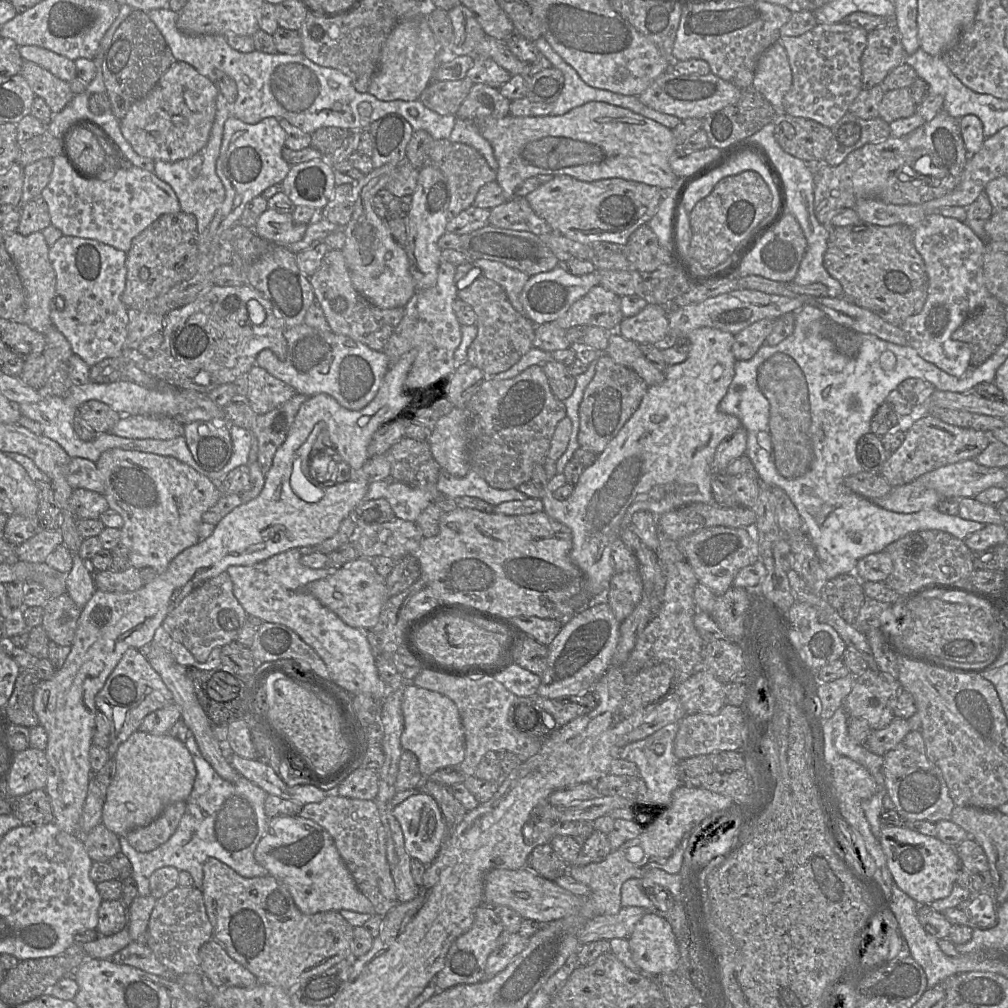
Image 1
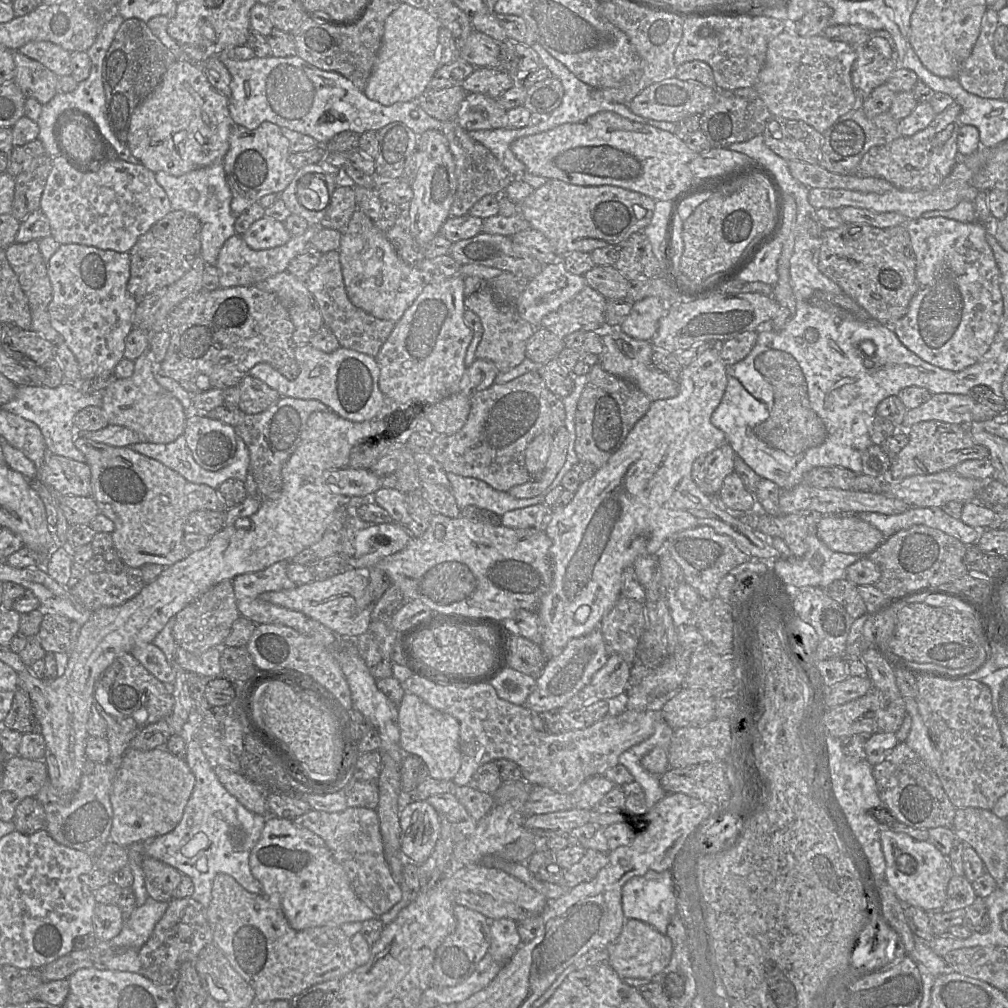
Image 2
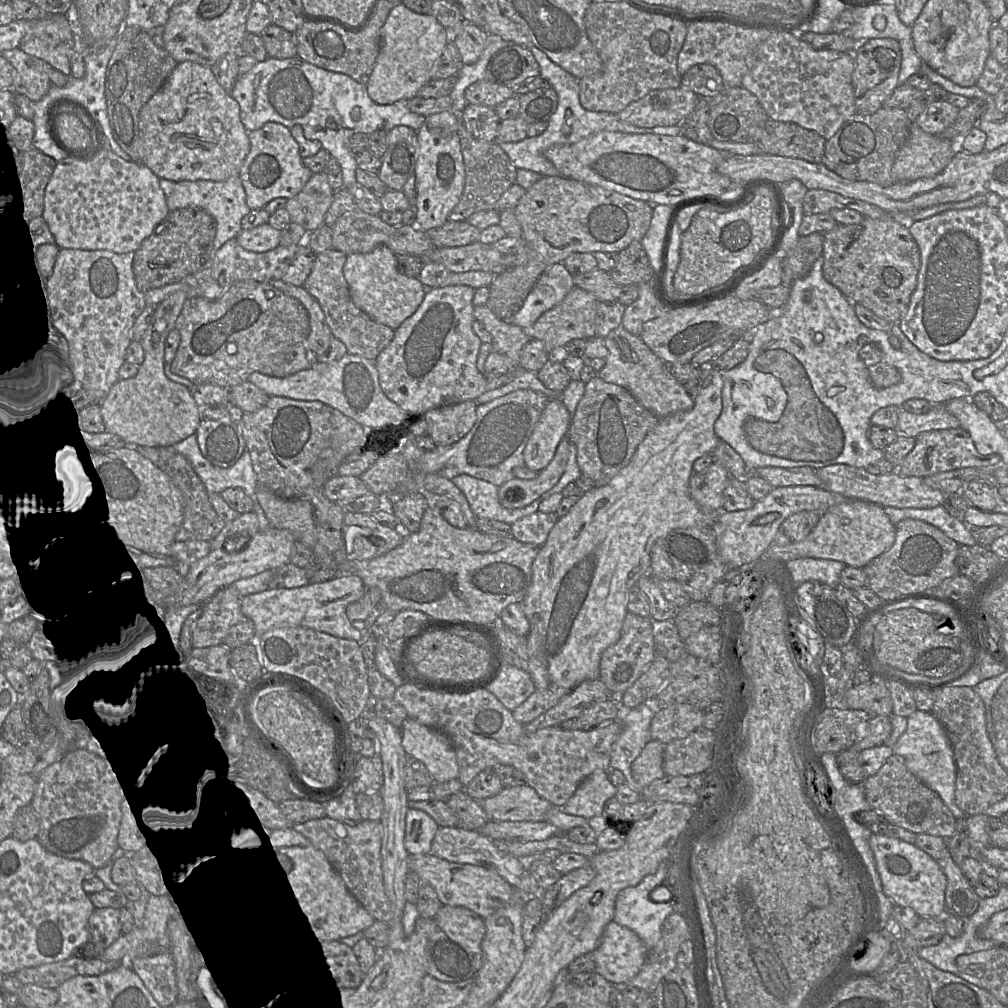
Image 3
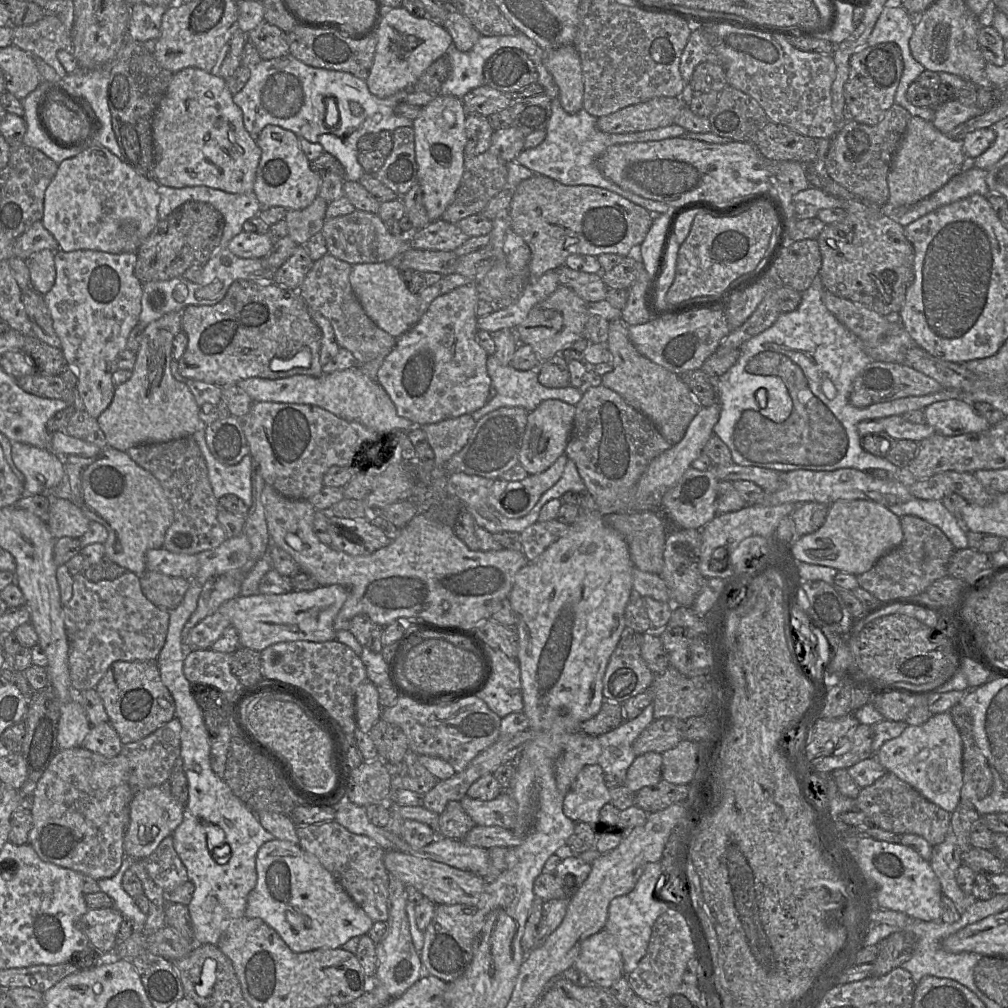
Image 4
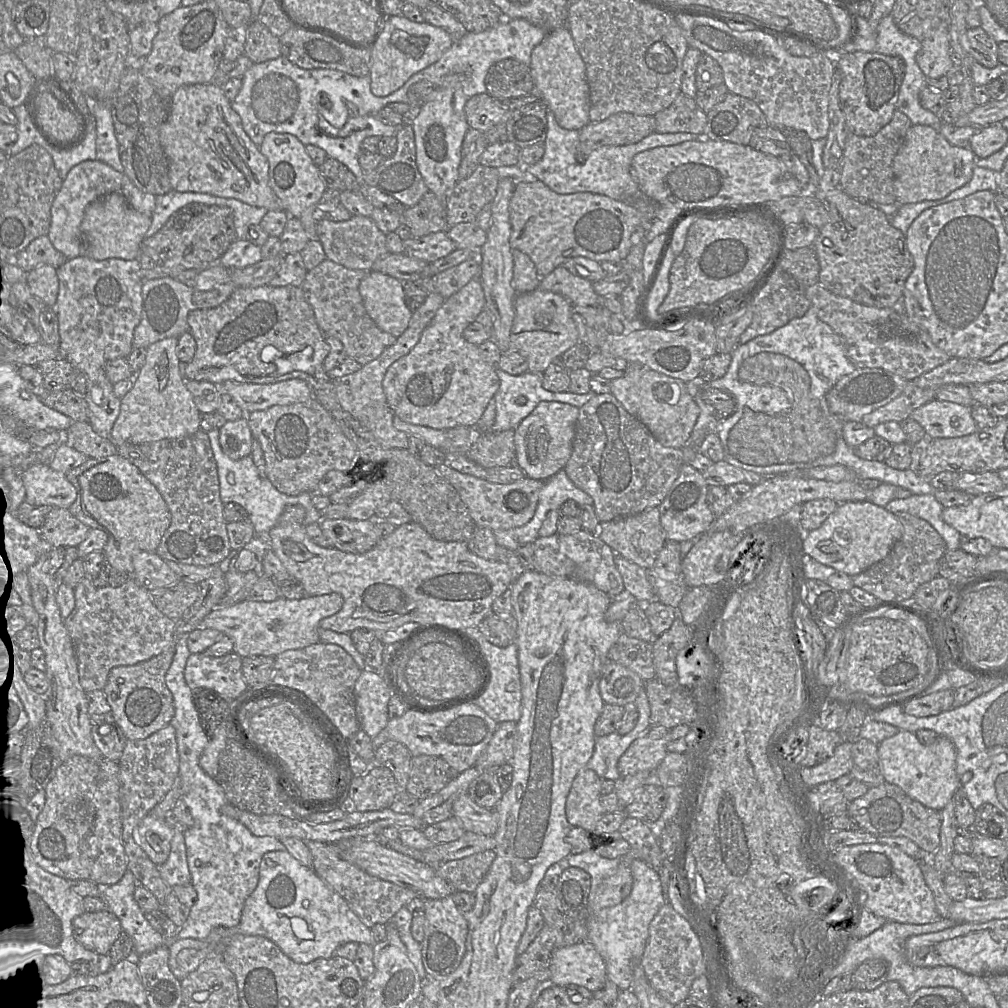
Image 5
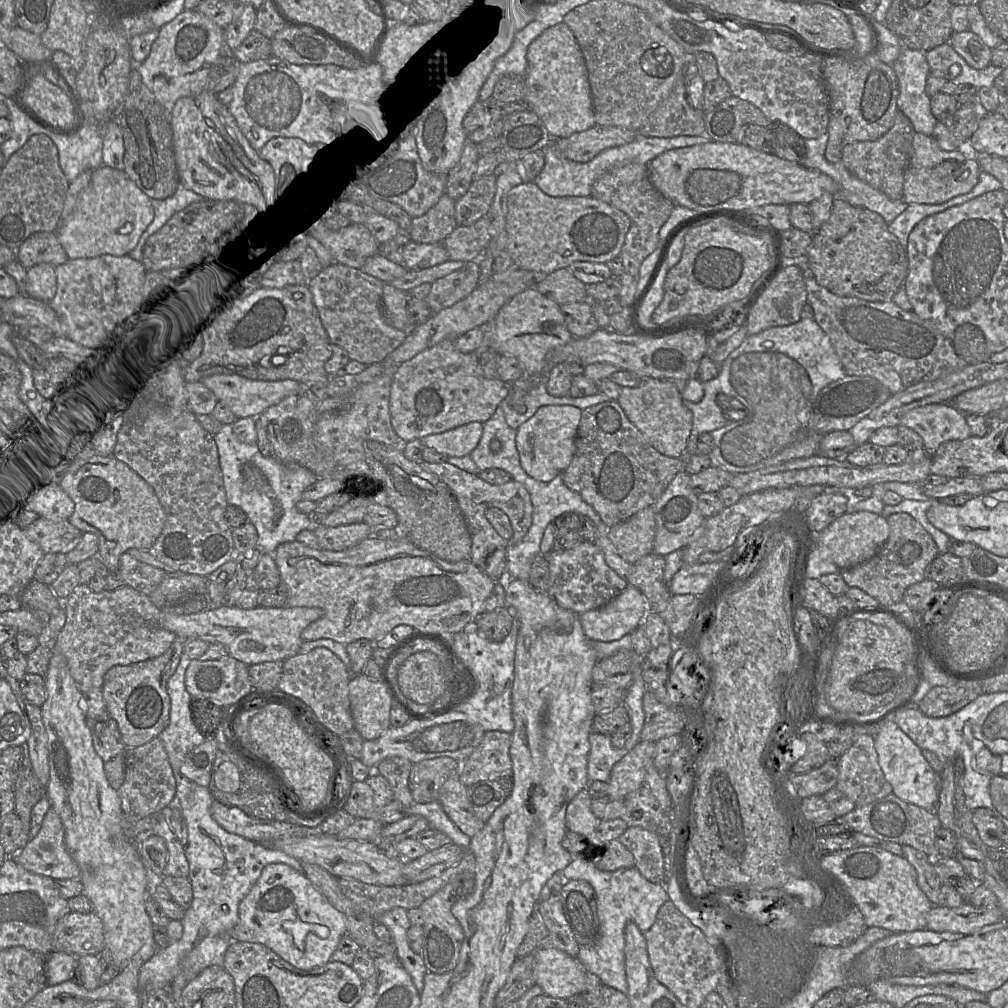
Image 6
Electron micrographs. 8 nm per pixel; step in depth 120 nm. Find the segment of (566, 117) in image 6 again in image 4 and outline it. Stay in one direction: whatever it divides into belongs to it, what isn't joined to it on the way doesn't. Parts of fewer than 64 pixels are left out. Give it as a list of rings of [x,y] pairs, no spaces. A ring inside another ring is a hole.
[[[575,45],[544,51],[544,65],[558,86],[562,108],[569,114],[580,111],[583,108],[584,80]]]

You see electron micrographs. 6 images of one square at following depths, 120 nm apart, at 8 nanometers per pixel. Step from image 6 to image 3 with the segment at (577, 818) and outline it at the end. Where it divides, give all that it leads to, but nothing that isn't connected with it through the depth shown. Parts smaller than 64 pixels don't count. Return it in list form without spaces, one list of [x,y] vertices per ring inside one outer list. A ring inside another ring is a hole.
[[[598,769],[586,777],[565,805],[561,807],[564,812],[587,819],[604,816],[603,806],[608,799],[615,797],[617,788],[608,780],[606,773],[606,771]]]

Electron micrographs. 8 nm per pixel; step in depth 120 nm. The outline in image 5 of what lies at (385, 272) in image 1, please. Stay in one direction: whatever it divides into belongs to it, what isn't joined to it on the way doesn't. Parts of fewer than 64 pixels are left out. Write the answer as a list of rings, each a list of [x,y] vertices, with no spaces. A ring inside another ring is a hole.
[[[369,270],[359,292],[368,315],[382,331],[397,338],[408,328],[413,311],[405,303],[401,280]]]

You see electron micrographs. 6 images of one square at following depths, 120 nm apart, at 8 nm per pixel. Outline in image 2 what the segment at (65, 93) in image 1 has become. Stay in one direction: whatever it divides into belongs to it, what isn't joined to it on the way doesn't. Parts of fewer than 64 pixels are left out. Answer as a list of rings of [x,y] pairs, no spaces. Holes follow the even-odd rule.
[[[13,51],[16,74],[14,82],[26,98],[35,98],[42,105],[47,104],[58,93],[58,78],[42,63],[19,51]]]

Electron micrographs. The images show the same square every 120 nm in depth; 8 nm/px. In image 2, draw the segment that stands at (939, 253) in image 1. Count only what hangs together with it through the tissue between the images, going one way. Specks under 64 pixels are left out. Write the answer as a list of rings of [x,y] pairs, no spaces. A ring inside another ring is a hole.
[[[945,217],[909,219],[906,224],[916,256],[917,291],[908,311],[894,325],[900,341],[924,361],[952,371],[976,363],[990,348],[1003,316],[1001,272],[987,242],[987,226],[981,221],[959,222]]]

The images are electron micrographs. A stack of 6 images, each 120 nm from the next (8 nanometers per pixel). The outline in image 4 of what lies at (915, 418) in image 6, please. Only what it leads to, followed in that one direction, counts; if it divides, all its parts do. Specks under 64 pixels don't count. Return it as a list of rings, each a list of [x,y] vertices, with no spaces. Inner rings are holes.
[[[964,398],[937,401],[923,409],[925,421],[936,433],[954,436],[986,430],[990,424]]]

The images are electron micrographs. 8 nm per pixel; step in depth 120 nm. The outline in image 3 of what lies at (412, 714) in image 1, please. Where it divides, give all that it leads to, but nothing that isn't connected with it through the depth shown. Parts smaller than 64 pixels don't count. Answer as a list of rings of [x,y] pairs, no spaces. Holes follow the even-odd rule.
[[[408,717],[401,726],[401,735],[406,754],[421,761],[435,783],[458,778],[457,757],[448,736]]]

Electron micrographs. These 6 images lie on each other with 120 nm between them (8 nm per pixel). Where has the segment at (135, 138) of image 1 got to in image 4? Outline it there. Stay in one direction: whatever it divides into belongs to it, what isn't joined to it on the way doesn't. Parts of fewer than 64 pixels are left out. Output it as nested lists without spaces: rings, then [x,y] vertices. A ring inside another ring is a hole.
[[[195,67],[174,73],[152,118],[154,179],[159,185],[207,186],[234,194],[253,191],[261,149],[246,131],[232,96],[220,75]]]

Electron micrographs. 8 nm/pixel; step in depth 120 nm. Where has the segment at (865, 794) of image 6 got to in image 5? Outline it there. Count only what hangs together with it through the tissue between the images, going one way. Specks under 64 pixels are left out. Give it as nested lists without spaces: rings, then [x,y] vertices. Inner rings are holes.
[[[859,738],[853,742],[853,767],[850,774],[869,787],[885,782],[877,750],[878,744],[868,739]]]

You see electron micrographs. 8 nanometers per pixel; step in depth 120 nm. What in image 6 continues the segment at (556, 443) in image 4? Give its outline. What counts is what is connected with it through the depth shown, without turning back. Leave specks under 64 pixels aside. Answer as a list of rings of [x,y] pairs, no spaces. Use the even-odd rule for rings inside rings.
[[[547,405],[517,428],[516,447],[523,470],[533,479],[550,482],[569,466],[575,453],[575,439],[582,410],[569,405]]]

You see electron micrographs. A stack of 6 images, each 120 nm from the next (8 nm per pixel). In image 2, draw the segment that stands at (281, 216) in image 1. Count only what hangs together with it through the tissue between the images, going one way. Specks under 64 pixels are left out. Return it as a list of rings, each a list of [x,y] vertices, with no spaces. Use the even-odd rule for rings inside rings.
[[[266,215],[254,222],[242,236],[254,250],[264,250],[284,245],[292,237],[283,222]]]

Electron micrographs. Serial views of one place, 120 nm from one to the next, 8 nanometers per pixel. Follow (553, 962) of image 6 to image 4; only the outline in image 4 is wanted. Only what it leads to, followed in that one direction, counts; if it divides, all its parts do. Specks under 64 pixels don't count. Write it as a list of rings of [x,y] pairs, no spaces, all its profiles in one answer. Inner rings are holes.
[[[605,929],[582,942],[573,966],[584,973],[593,985],[603,989],[610,988],[625,976],[616,938]]]

